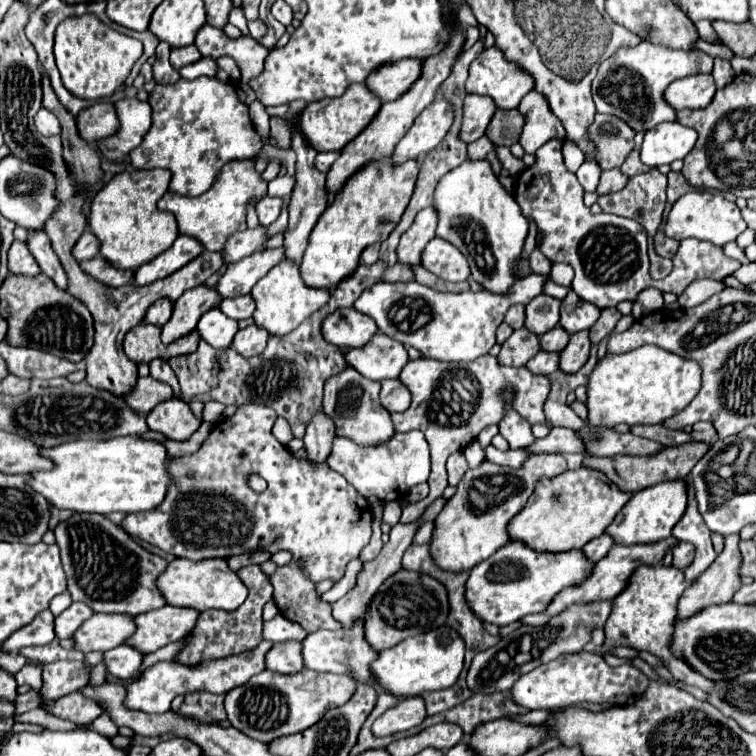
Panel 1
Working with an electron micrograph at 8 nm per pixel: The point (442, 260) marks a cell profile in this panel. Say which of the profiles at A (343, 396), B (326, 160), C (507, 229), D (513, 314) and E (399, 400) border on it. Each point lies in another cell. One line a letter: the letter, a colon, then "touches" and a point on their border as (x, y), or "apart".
A: apart
B: apart
C: touches (459, 250)
D: apart
E: apart

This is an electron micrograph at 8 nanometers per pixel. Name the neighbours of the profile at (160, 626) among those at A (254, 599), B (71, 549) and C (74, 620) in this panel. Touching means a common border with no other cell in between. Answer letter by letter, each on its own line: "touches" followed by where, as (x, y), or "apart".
A: touches (194, 626)
B: touches (150, 610)
C: apart

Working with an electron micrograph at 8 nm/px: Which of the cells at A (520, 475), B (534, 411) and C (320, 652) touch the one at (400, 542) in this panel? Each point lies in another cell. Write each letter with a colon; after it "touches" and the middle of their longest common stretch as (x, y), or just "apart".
A: touches (441, 511)
B: touches (421, 513)
C: touches (354, 626)

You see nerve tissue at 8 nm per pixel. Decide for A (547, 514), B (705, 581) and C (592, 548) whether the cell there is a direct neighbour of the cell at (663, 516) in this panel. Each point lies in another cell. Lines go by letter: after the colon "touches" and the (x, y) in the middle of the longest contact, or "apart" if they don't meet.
A: touches (617, 513)
B: apart
C: touches (611, 537)

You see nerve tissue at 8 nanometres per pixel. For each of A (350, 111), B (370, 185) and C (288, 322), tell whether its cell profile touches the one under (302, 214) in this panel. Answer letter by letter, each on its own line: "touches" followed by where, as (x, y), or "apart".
A: touches (306, 142)
B: touches (313, 228)
C: touches (292, 259)

